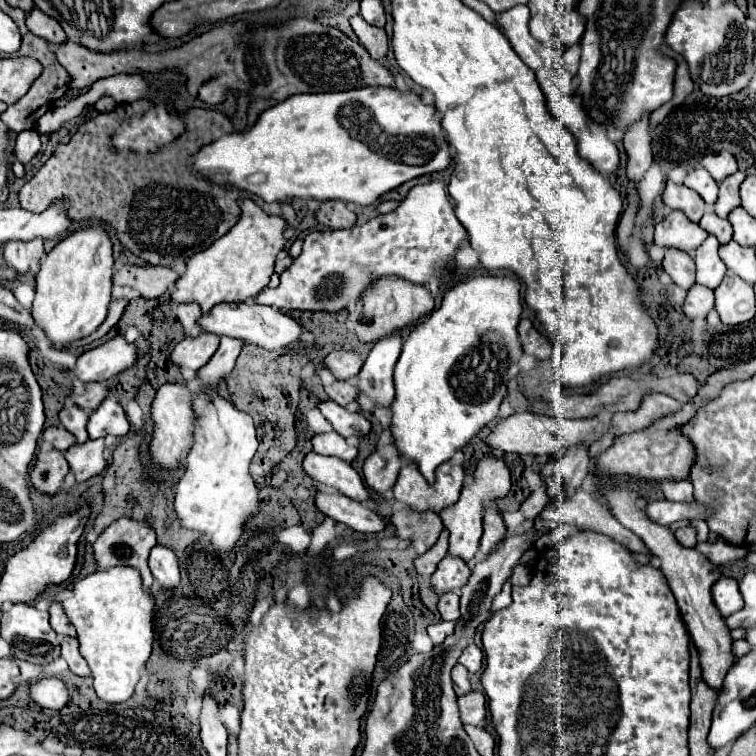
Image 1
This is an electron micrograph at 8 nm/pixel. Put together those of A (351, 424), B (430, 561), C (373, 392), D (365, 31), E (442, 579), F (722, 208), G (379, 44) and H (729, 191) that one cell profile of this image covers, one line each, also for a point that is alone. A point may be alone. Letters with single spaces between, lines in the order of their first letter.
A
B
C
D G
E
F H

